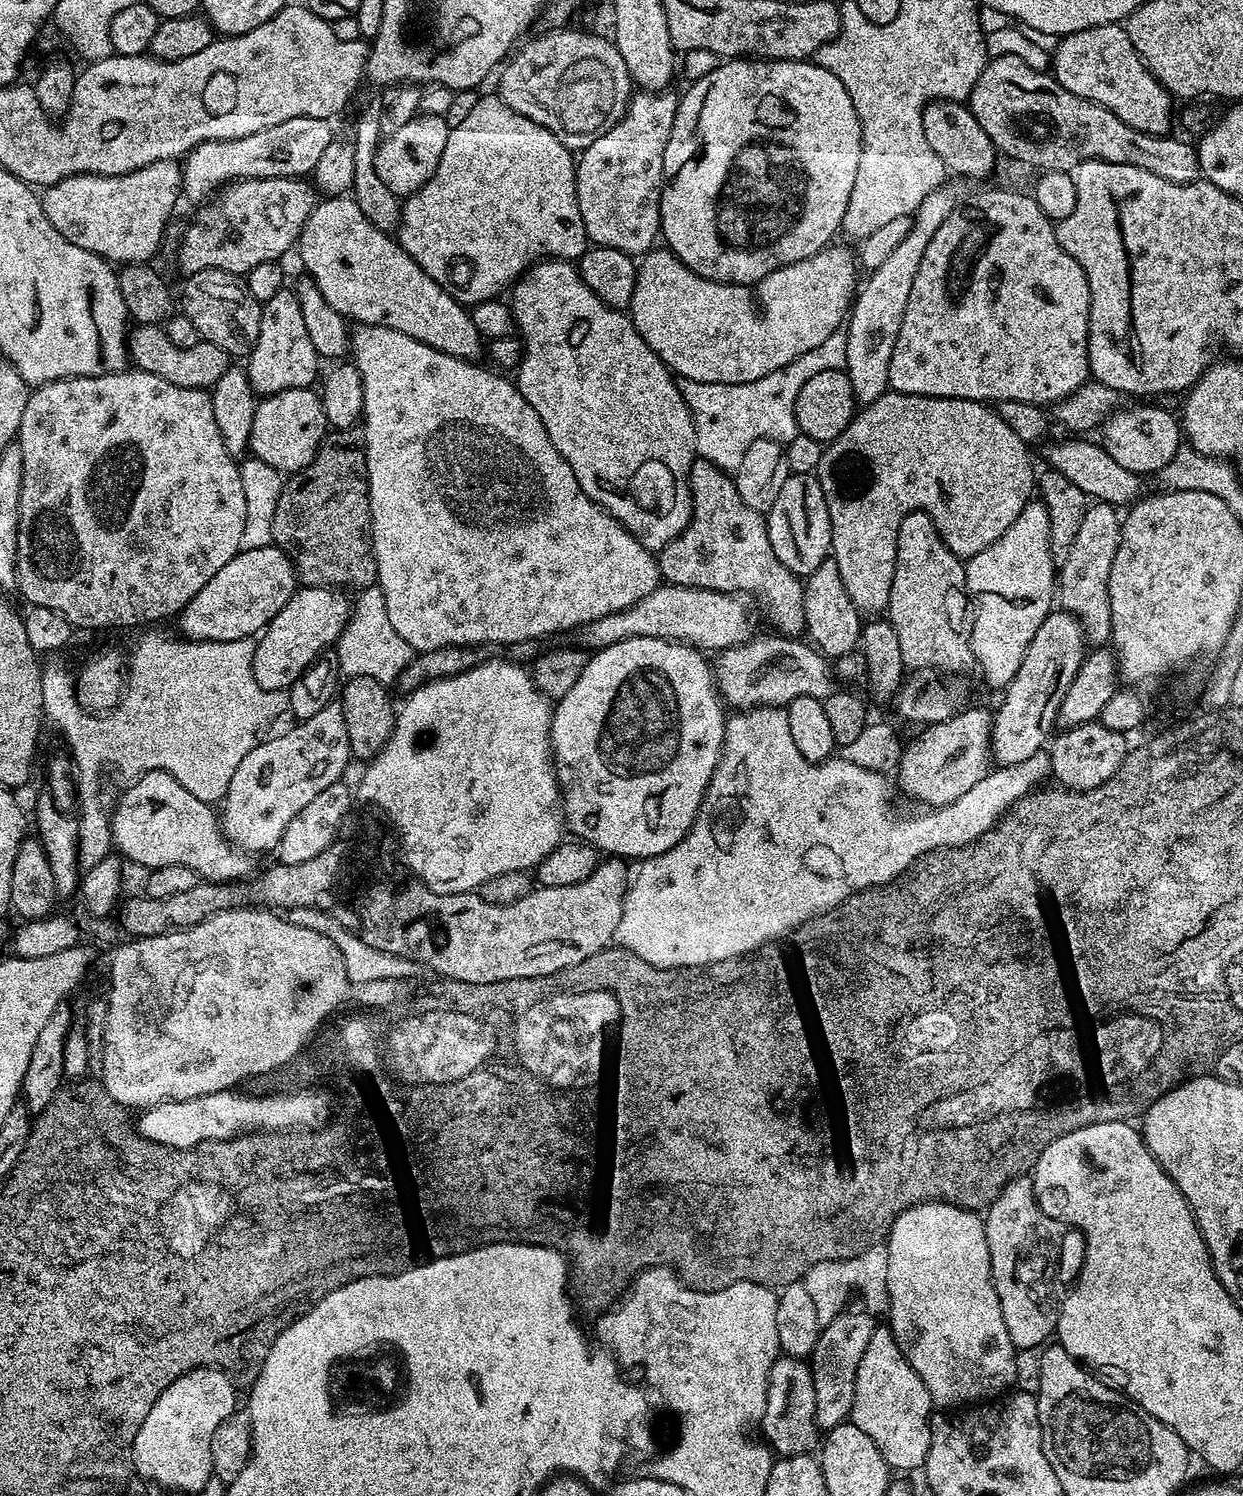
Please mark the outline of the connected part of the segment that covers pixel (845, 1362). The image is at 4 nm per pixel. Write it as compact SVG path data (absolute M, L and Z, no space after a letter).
M845 1310L821 1327L820 1337L810 1355L812 1381L816 1391L817 1429L827 1430L849 1419L858 1362L862 1362L862 1354L866 1354L866 1346L870 1346L870 1338L877 1327L877 1321L864 1310Z

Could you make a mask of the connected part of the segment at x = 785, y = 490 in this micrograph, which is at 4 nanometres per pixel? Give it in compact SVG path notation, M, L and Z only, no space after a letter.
M791 473L788 476L774 500L774 506L766 514L765 524L775 556L797 576L806 578L829 557L832 547L829 507L815 473Z

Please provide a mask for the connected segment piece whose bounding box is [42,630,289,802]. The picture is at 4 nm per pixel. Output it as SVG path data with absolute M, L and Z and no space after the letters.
M156 630L145 631L148 633L141 638L132 657L127 657L126 683L120 703L103 714L93 714L80 705L77 685L71 675L68 677L66 669L45 667L42 671L42 706L47 723L52 723L64 735L75 771L84 772L83 787L84 784L88 788L94 787L100 772L107 768L117 768L129 778L143 772L169 772L187 788L212 788L211 799L223 801L230 778L234 778L234 770L238 770L238 762L242 762L258 743L260 728L266 727L275 716L289 711L289 693L285 690L267 692L258 686L252 665L256 646L251 639L214 642L163 636L152 631Z

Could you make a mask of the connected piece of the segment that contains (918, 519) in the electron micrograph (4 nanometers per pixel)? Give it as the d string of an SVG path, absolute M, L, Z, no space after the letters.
M911 512L902 518L896 535L894 582L890 586L886 618L894 626L894 634L898 634L898 647L904 652L902 662L905 669L939 670L944 673L968 672L972 668L973 671L976 659L972 649L970 597L964 573L965 567L965 561L955 556L944 545L944 540L936 531L934 522L925 512Z

